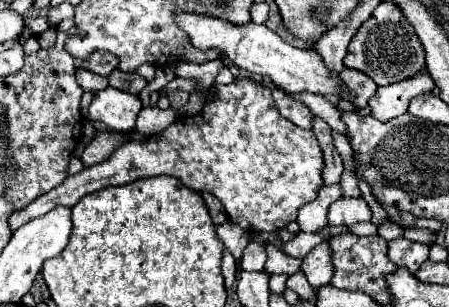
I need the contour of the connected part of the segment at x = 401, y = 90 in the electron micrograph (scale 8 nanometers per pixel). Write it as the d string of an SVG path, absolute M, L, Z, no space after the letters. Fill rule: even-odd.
M423 69L419 75L401 81L401 83L393 83L387 87L379 87L377 93L371 97L369 101L369 109L371 115L377 121L391 121L395 117L399 117L403 111L407 111L409 101L421 93L433 91L433 83L431 77L427 77L427 71Z

